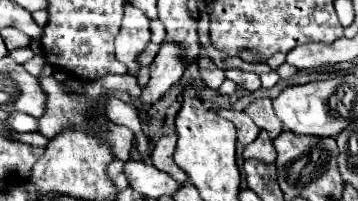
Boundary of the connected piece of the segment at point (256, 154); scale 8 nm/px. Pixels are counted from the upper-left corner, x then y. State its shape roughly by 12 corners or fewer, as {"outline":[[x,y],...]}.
{"outline":[[266,131],[244,147],[244,159],[274,163],[276,149]]}

